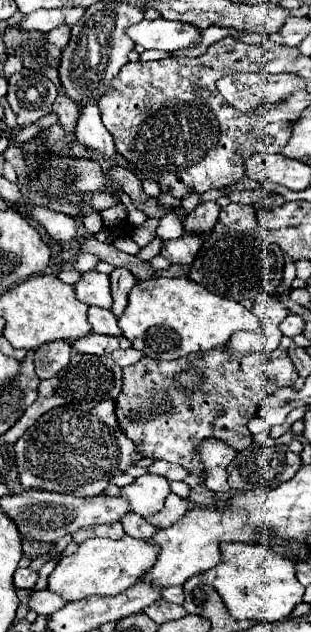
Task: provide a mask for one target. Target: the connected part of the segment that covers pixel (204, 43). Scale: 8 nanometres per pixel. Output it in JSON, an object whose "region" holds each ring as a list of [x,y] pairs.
{"region":[[[212,26],[202,30],[201,42],[194,48],[190,48],[190,57],[197,57],[203,55],[211,44],[231,35],[231,33],[234,31],[236,32],[238,30],[232,27],[218,26]]]}

